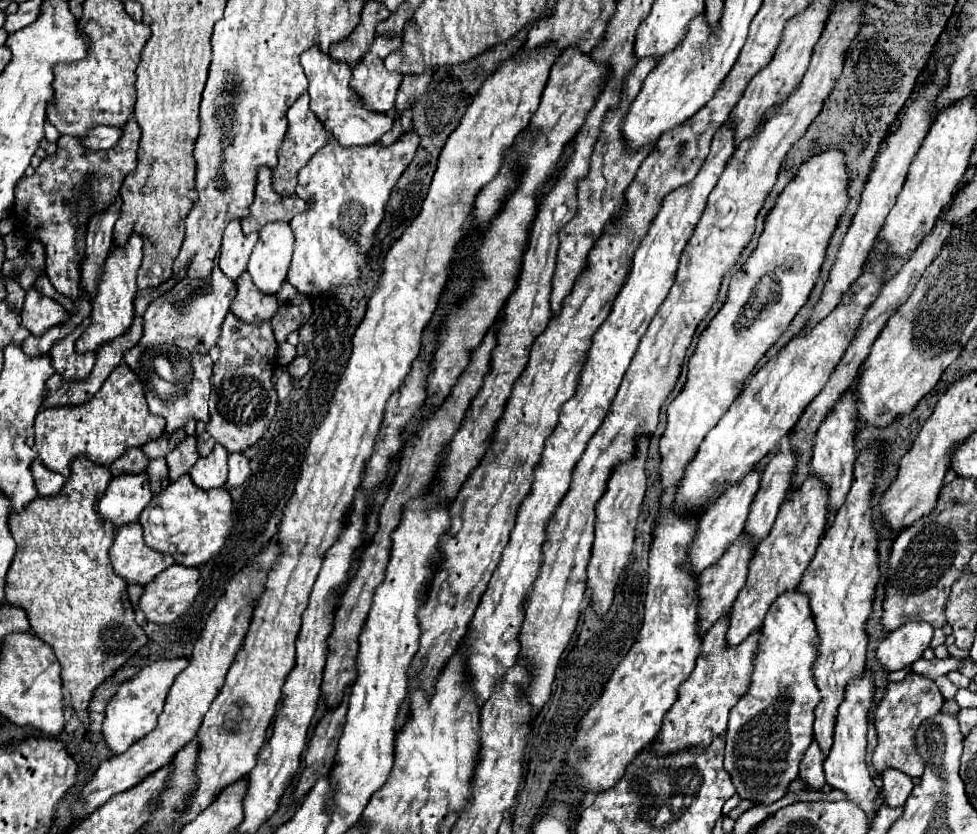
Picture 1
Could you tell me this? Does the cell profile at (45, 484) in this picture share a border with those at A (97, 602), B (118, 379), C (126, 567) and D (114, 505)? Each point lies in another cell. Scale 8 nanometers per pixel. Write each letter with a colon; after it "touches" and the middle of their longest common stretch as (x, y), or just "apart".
A: touches (54, 494)
B: touches (49, 468)
C: apart
D: apart

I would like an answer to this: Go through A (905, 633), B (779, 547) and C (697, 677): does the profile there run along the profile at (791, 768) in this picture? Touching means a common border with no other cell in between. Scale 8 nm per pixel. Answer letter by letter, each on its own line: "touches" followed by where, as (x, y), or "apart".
A: apart
B: touches (772, 604)
C: touches (750, 681)

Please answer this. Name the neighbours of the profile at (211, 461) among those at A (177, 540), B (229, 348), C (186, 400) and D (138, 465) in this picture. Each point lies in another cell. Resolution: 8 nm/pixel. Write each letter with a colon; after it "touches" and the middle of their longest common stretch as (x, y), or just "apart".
A: touches (203, 488)
B: touches (213, 449)
C: apart
D: apart

